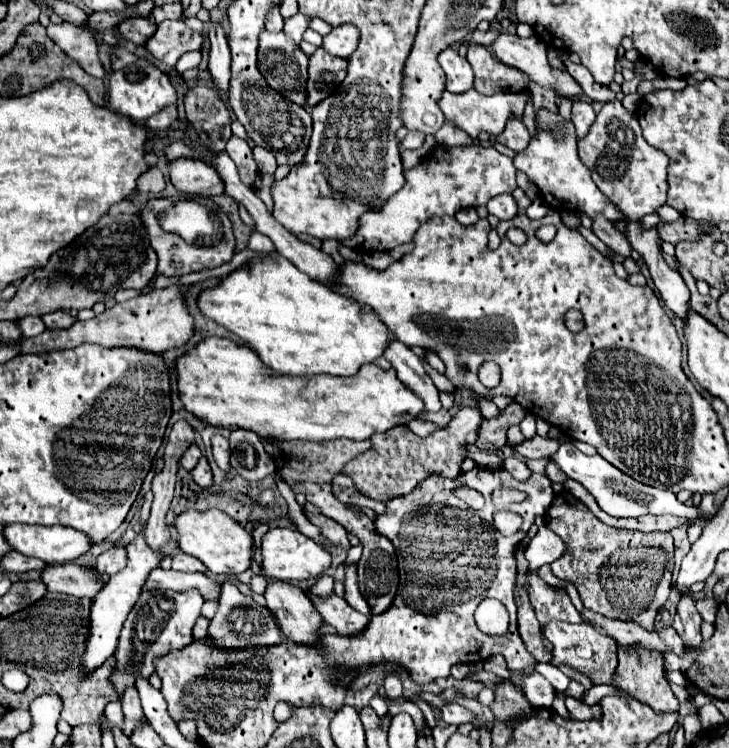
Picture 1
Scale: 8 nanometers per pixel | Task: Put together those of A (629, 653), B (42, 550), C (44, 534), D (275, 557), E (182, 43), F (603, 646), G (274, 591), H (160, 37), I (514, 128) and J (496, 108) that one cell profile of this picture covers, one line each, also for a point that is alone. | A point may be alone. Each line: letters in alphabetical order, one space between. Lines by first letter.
A
B C
D
E H
F
G
I
J

